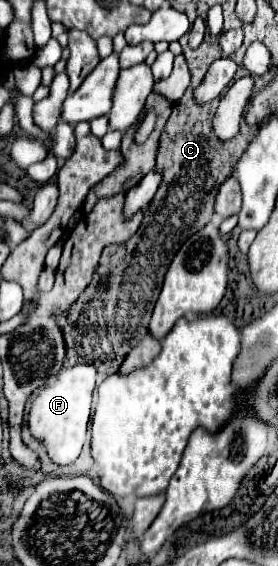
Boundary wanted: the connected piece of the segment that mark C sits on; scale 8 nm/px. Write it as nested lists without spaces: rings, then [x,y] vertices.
[[[206,32],[204,42],[196,50],[188,46],[188,36],[182,36],[180,44],[192,74],[192,84],[184,98],[176,102],[160,138],[156,168],[164,170],[164,180],[134,238],[122,246],[110,244],[104,248],[94,280],[76,304],[72,304],[70,312],[60,318],[68,346],[64,362],[90,362],[98,372],[116,372],[120,368],[124,350],[130,350],[130,346],[148,332],[150,316],[174,254],[190,234],[210,222],[214,214],[214,190],[232,174],[250,140],[256,136],[254,130],[240,130],[240,136],[228,142],[214,136],[212,118],[216,114],[216,102],[196,104],[192,90],[202,84],[208,66],[222,54],[218,40]]]

